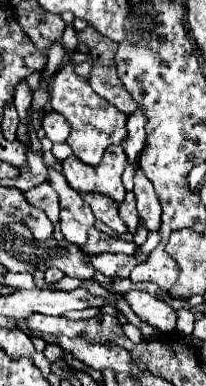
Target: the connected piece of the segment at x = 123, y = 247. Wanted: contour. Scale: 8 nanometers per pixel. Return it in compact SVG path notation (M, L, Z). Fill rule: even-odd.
M92 227L88 231L88 241L86 245L82 245L82 249L90 255L98 255L98 253L124 253L130 255L136 253L136 249L140 249L134 241L122 241L122 239L114 239L102 231L98 231L96 227Z

